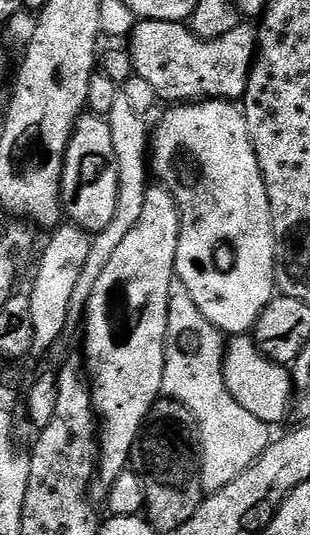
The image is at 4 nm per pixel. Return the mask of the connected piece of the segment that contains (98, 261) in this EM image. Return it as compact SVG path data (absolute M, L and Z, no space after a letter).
M120 95L116 103L112 103L112 111L108 115L112 127L112 151L116 151L116 167L118 168L118 194L116 195L116 213L112 215L112 223L104 227L104 231L93 234L88 251L88 259L84 263L84 271L80 275L80 283L76 283L75 298L86 302L90 297L92 287L96 287L96 279L100 279L100 271L104 271L104 263L120 247L120 239L128 235L128 231L140 219L140 207L144 205L144 195L148 188L148 146L152 141L152 133L146 129L146 121L134 110L132 102L126 95Z

